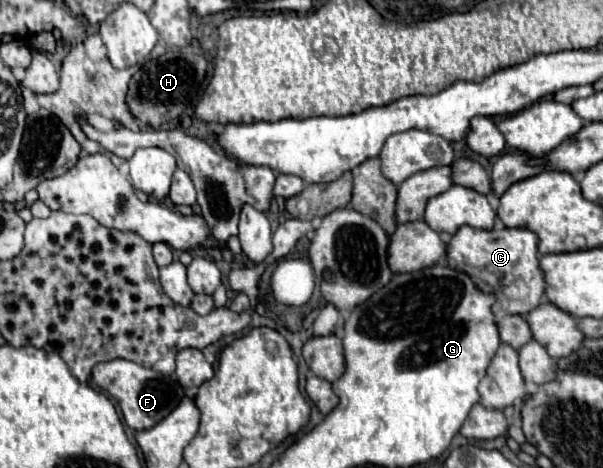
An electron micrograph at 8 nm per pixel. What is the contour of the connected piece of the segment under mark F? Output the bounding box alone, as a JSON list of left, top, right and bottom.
[92,360,184,430]

